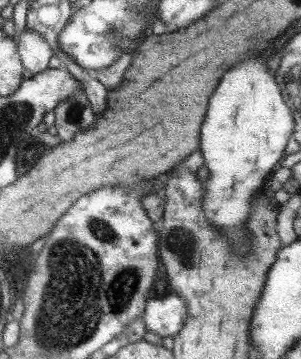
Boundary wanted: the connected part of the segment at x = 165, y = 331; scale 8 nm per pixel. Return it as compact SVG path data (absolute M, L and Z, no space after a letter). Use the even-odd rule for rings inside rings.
M171 292L161 298L147 300L142 318L148 332L166 338L175 337L183 330L189 314L187 302L178 294Z

